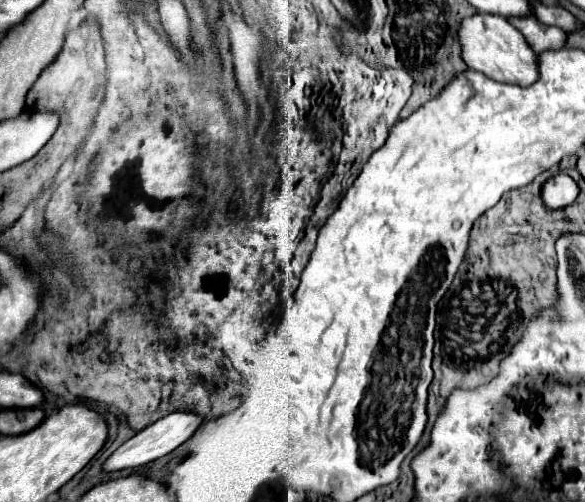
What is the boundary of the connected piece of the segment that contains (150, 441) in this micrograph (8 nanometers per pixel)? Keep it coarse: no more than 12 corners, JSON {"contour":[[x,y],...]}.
{"contour":[[170,413],[122,443],[104,471],[134,469],[186,443],[202,421]]}

